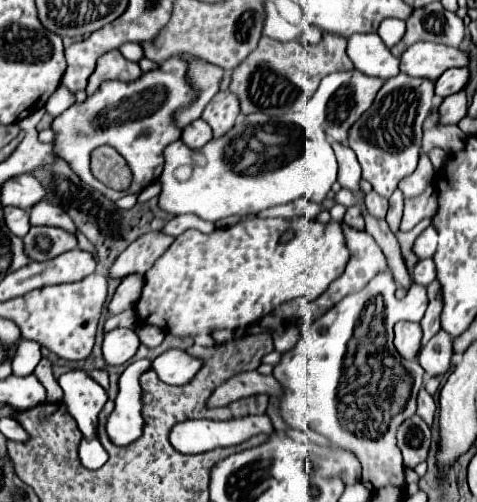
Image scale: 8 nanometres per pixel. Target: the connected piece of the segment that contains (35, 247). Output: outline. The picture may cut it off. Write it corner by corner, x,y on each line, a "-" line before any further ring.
32,226
22,240
28,258
36,262
52,260
62,252
76,248
76,236
64,228
54,226

